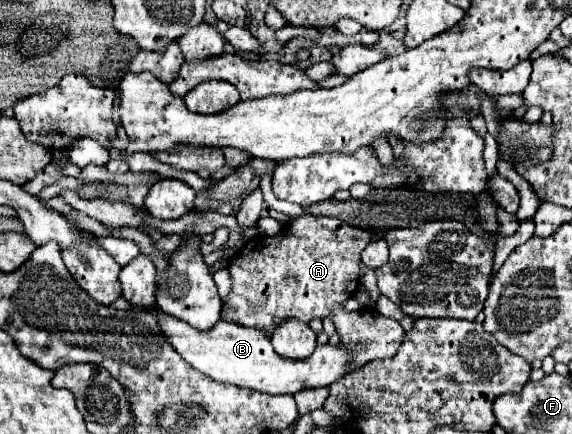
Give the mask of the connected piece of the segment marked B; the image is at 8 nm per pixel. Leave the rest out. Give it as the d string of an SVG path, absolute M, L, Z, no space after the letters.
M157 311L157 317L161 331L163 335L167 335L171 347L175 347L175 351L197 371L221 383L249 387L267 395L293 395L303 389L329 387L353 373L353 351L347 351L343 343L317 345L313 355L309 355L307 359L283 359L277 351L273 351L267 331L257 331L257 327L243 327L237 323L219 321L209 331L197 331L185 321L173 319L171 315L165 315L161 311Z

